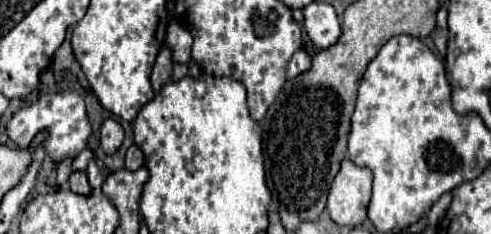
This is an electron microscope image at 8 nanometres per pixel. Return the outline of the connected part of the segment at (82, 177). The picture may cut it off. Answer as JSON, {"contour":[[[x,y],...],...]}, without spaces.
{"contour":[[[73,172],[69,178],[69,188],[77,194],[89,194],[89,182],[87,182],[87,174],[85,172]]]}

